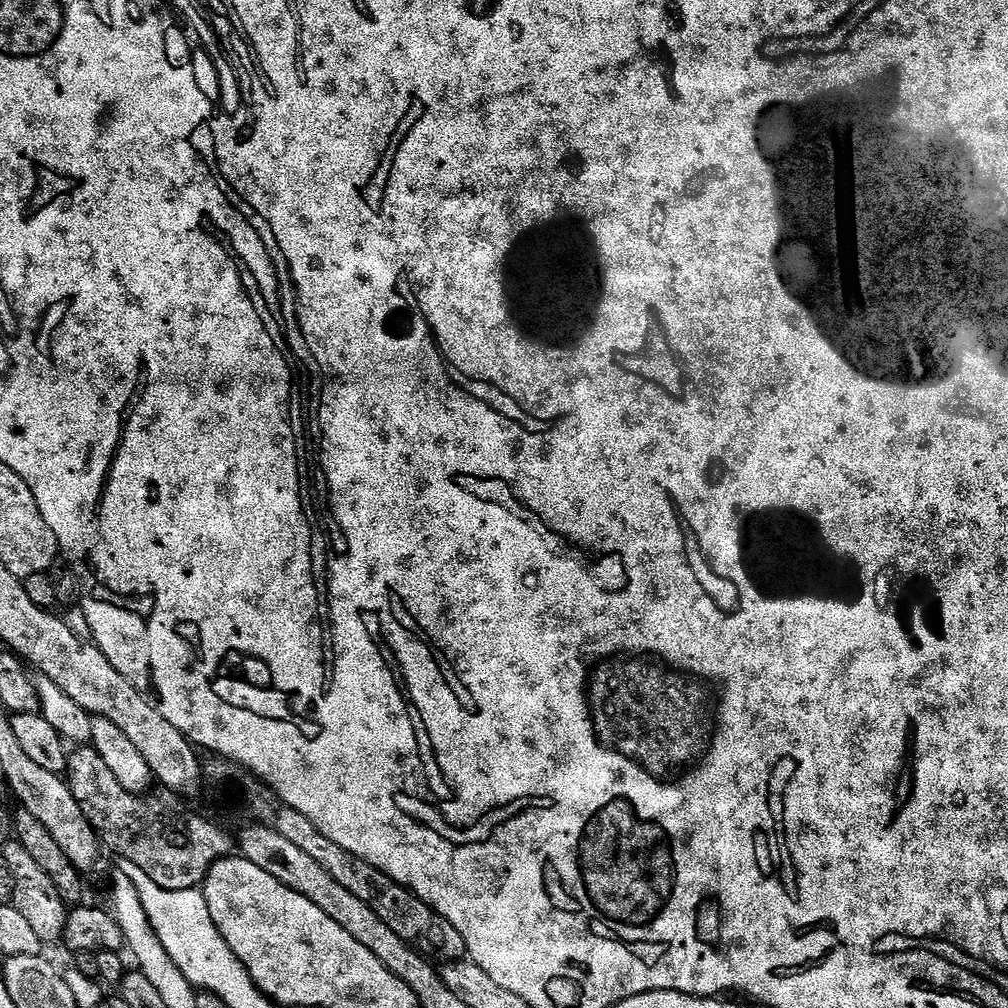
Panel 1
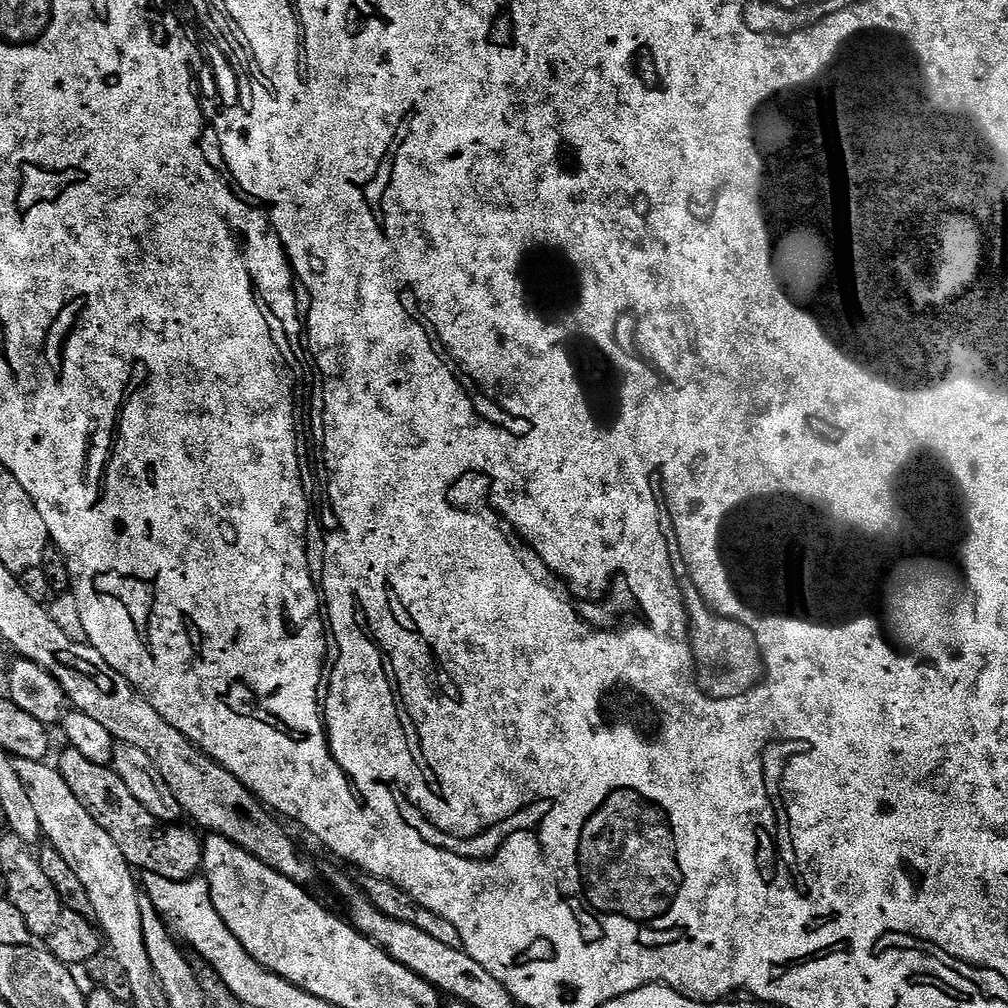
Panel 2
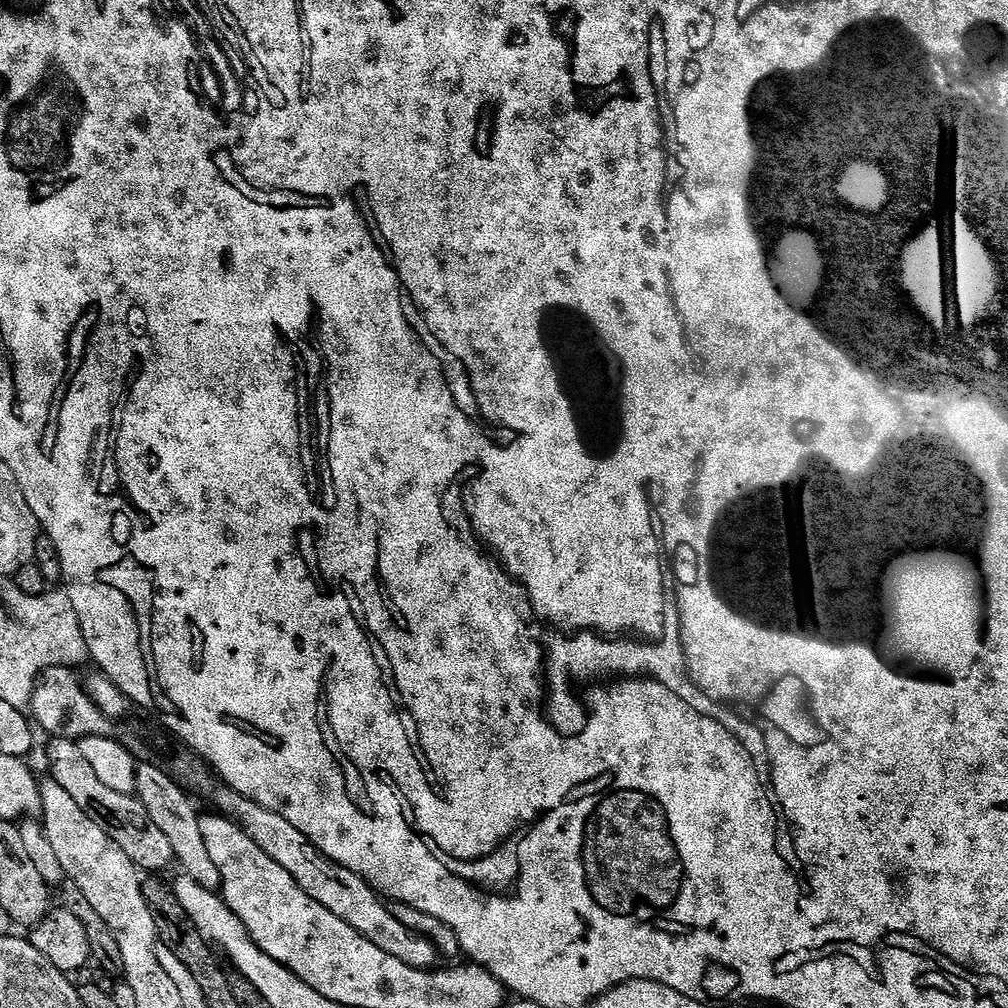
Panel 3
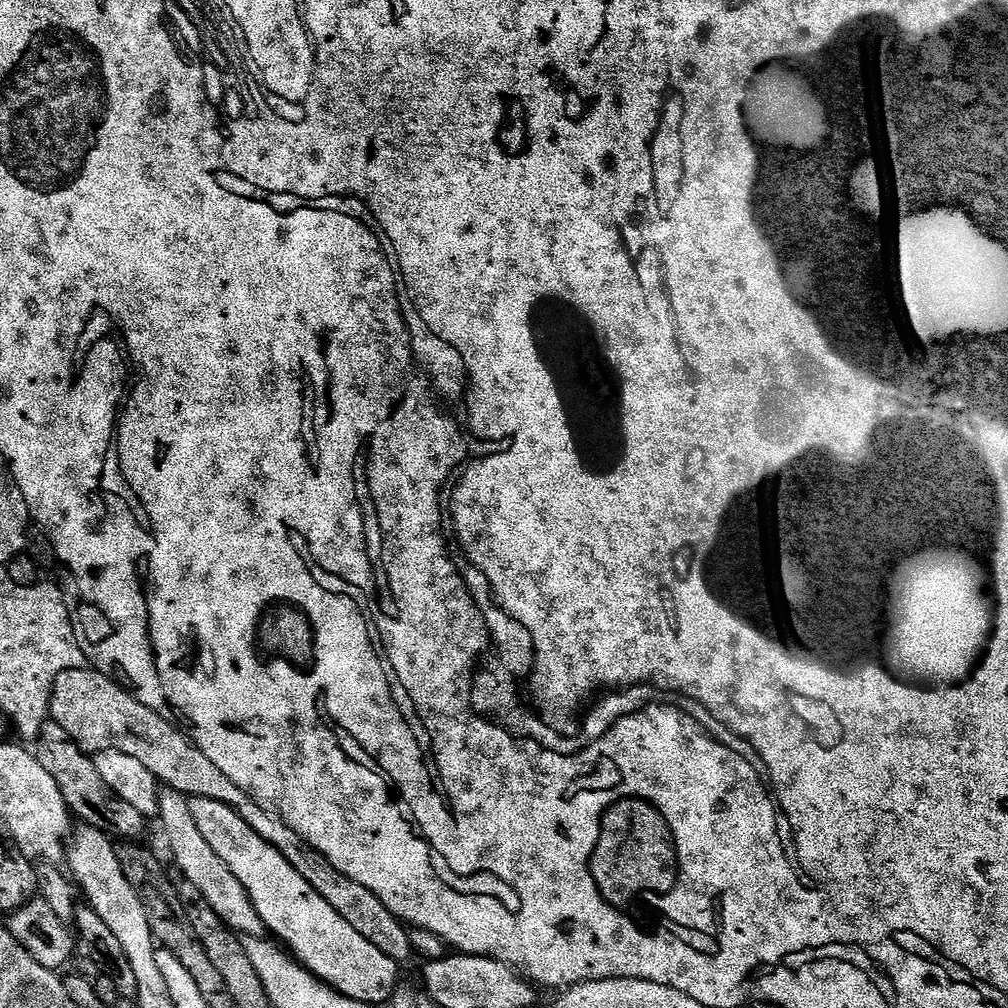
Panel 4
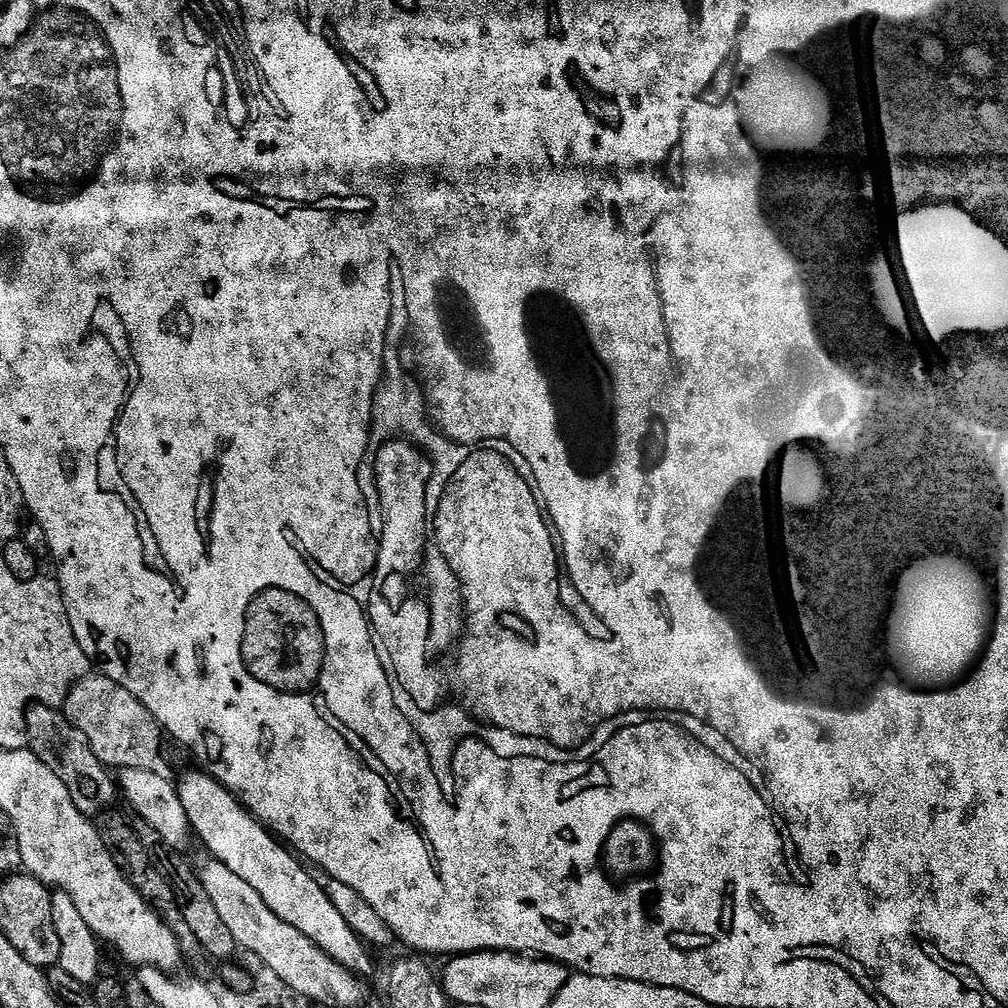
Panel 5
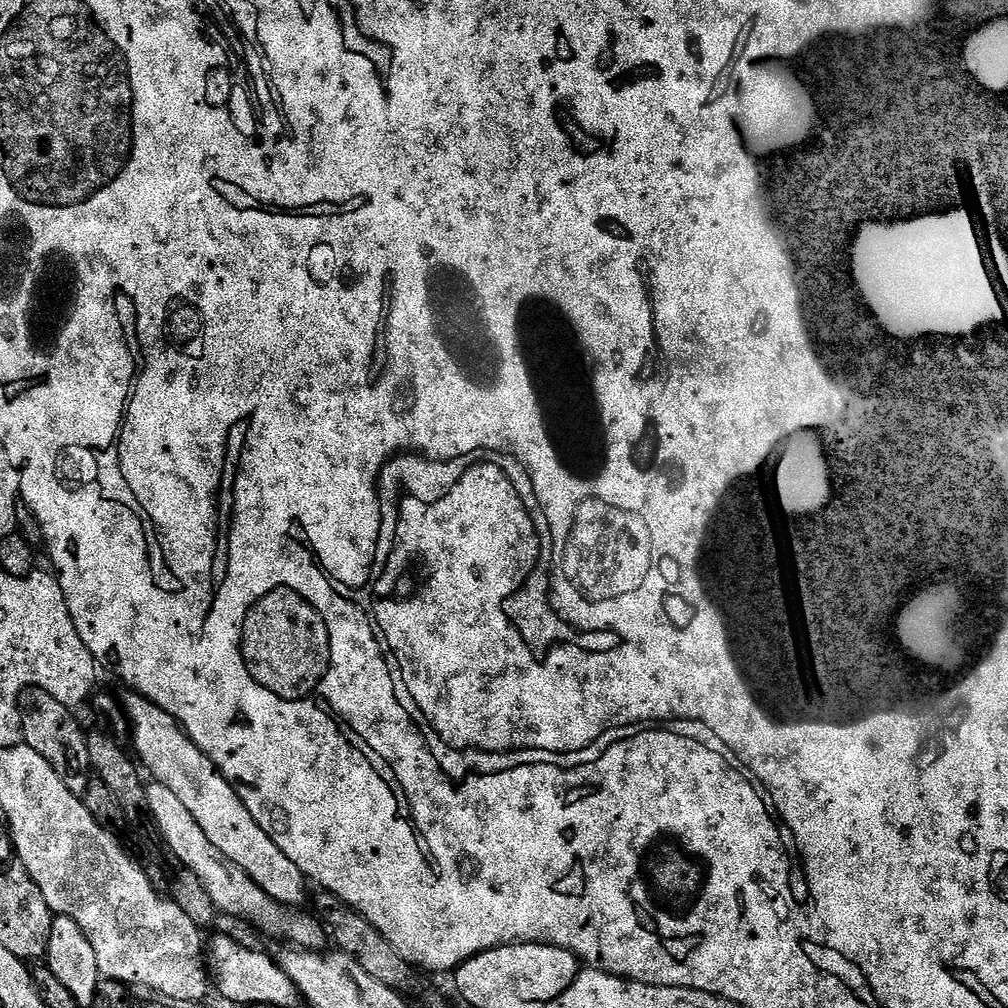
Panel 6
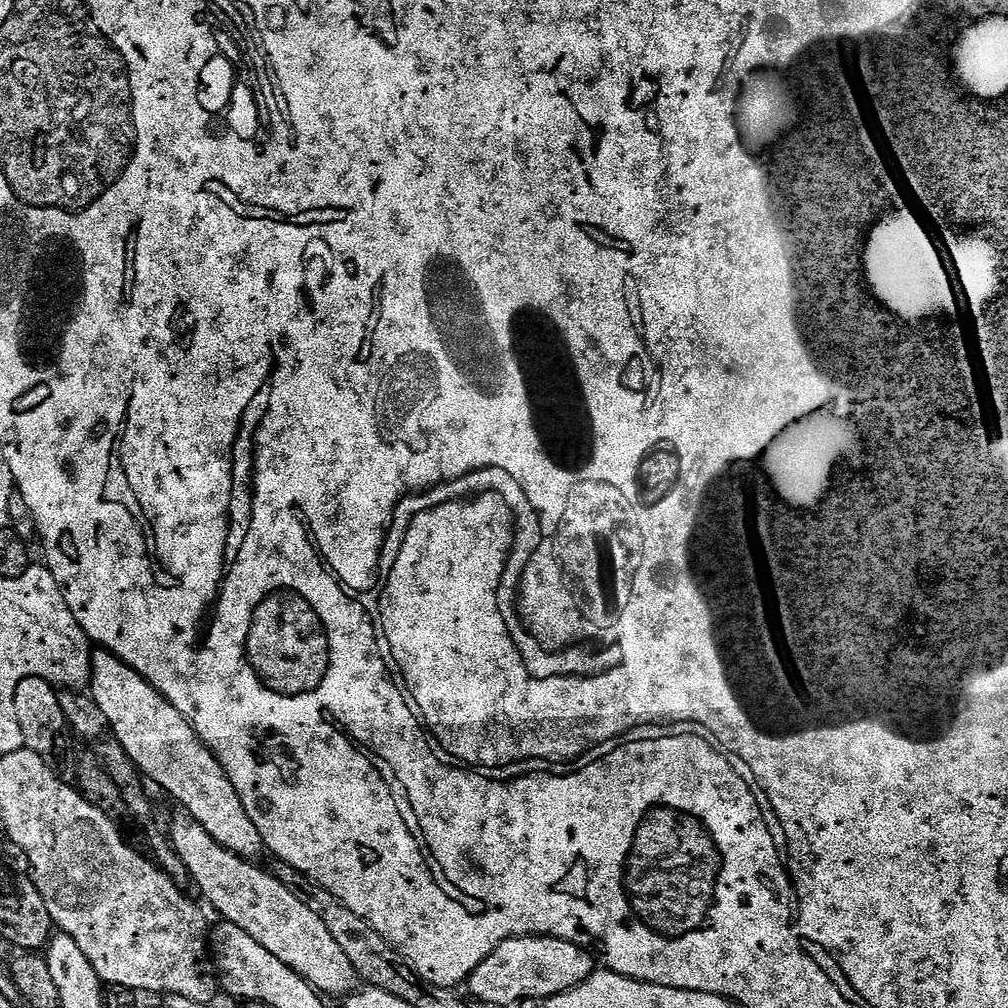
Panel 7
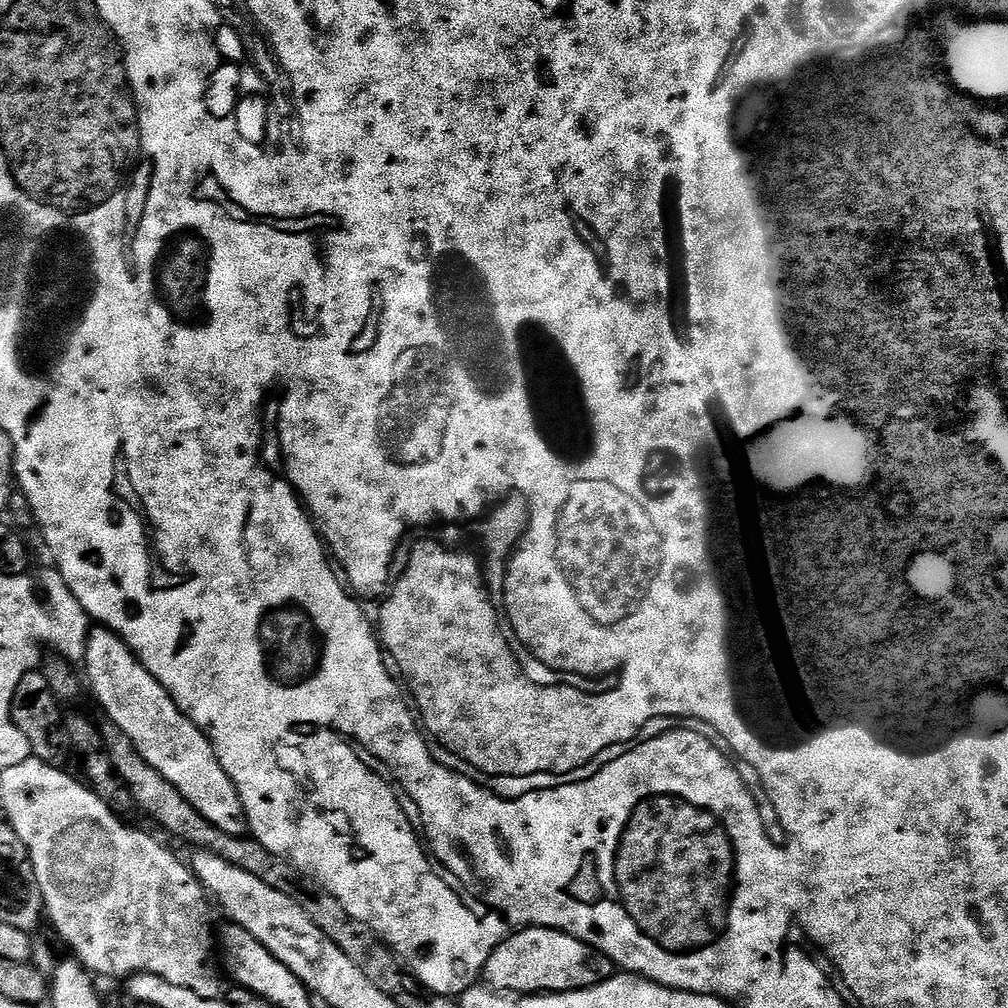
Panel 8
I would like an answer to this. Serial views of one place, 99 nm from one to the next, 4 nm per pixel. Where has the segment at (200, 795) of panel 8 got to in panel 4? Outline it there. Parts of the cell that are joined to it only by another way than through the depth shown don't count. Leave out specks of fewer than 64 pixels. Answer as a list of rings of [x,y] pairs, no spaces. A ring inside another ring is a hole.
[[[201,796],[191,797],[188,805],[190,814],[194,814],[194,822],[198,822],[198,830],[202,830],[202,838],[206,838],[206,842],[210,842],[210,850],[214,850],[214,854],[218,854],[218,858],[226,862],[230,874],[234,874],[234,878],[242,882],[265,929],[269,933],[273,932],[277,936],[275,939],[299,963],[321,982],[330,985],[335,992],[340,992],[346,998],[354,998],[365,1006],[383,1005],[391,998],[401,983],[401,965],[397,961],[382,954],[382,950],[378,950],[374,942],[366,942],[366,938],[362,938],[362,934],[358,934],[358,930],[354,930],[354,926],[350,926],[350,922],[346,922],[346,918],[342,918],[342,914],[338,914],[338,910],[334,910],[334,906],[330,906],[330,902],[326,902],[326,898],[322,898],[322,894],[318,894],[318,890],[314,890],[314,886],[310,886],[310,882],[306,882],[306,878],[302,878],[302,874],[298,874],[298,870],[294,870],[294,866],[290,866],[290,862],[286,862],[286,858],[278,854],[278,850],[274,850],[274,846],[270,846],[270,842],[258,838],[258,834],[254,834],[254,830],[250,830],[246,822],[242,822],[240,815],[230,810],[230,806],[214,802],[214,798]]]

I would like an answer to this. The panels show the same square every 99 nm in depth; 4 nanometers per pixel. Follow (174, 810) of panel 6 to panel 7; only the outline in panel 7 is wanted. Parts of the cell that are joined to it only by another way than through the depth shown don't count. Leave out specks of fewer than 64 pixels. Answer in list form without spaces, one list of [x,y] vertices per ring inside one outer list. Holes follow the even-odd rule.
[[[179,814],[172,820],[170,843],[172,849],[182,858],[186,870],[192,876],[192,884],[200,887],[200,892],[212,903],[216,912],[221,912],[227,923],[238,926],[258,942],[266,946],[274,958],[286,962],[308,984],[325,997],[347,997],[357,987],[358,977],[350,958],[342,954],[342,946],[334,942],[330,930],[322,923],[322,918],[310,910],[271,871],[255,868],[243,856],[235,856],[226,850],[204,829],[197,820],[187,814]]]

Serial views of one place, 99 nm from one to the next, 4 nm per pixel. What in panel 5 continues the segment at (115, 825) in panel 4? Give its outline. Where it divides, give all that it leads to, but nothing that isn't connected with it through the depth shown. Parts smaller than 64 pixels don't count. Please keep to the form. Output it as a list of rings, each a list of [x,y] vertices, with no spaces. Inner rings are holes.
[[[35,703],[25,712],[26,730],[28,731],[28,748],[39,758],[70,790],[70,798],[74,798],[74,806],[82,815],[95,818],[102,812],[107,812],[113,807],[112,804],[118,800],[118,784],[113,773],[104,767],[98,758],[90,750],[86,742],[86,734],[78,730],[64,717],[63,711],[51,708],[45,704]]]

